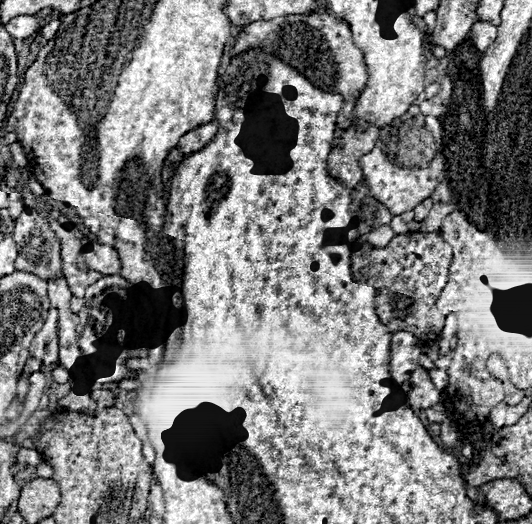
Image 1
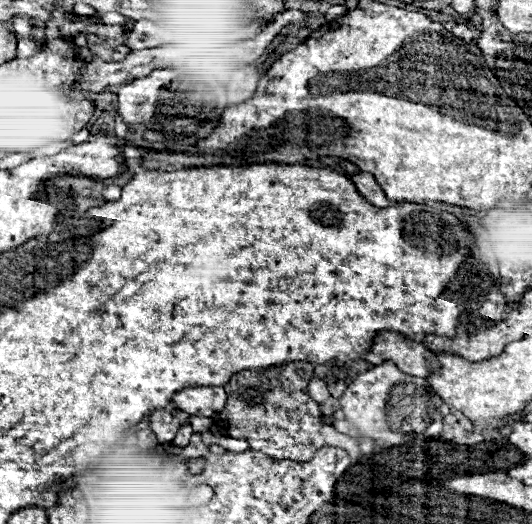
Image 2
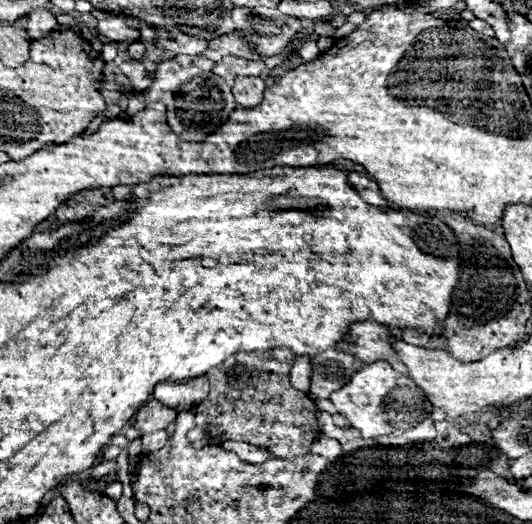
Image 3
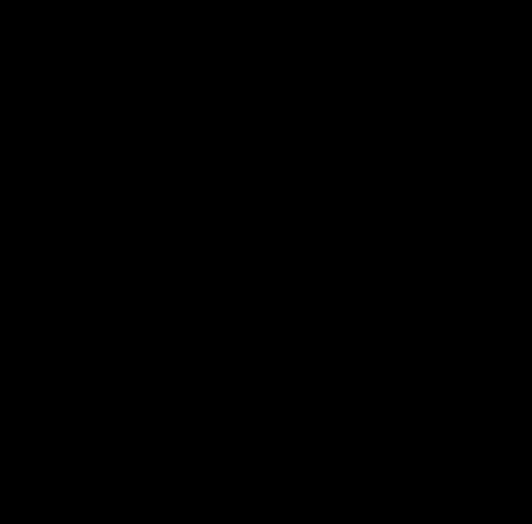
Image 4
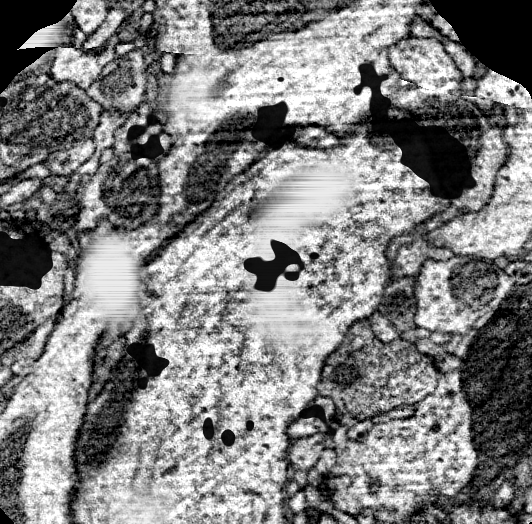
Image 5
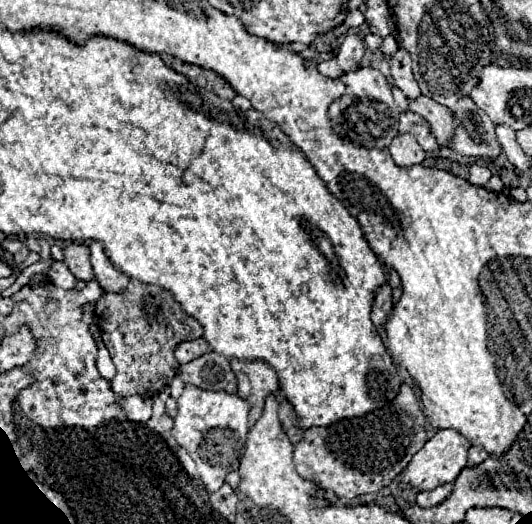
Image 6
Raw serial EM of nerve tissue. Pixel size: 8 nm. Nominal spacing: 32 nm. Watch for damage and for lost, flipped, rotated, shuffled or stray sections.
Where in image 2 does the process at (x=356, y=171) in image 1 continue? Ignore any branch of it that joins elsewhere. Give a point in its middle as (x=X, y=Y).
(x=411, y=357)

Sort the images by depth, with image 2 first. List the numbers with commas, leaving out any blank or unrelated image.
2, 1, 5, 3, 6

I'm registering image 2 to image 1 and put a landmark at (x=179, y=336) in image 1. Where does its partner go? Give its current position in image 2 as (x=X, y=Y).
(x=171, y=168)

